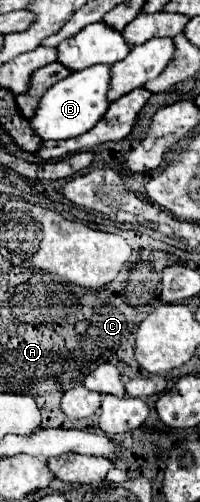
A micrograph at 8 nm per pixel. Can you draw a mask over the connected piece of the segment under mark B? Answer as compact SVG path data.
M95 64L81 72L73 72L59 84L51 86L41 98L35 116L31 118L37 136L41 136L43 140L65 140L89 132L109 110L111 104L107 100L107 92L111 86L109 82L111 82L111 66Z

